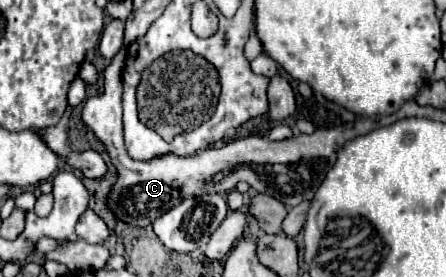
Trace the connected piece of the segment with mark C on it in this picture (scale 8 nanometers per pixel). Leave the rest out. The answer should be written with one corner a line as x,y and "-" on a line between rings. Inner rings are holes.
126,48
112,60
106,68
104,76
104,94
100,98
88,98
84,102
82,120
96,134
96,138
108,150
112,164
116,166
116,182
108,192
108,208
116,214
116,220
134,224
144,228
152,224
156,218
178,206
184,198
202,196
202,194
228,194
236,188
236,184
248,182
256,192
270,194
276,200
284,202
288,208
300,204
302,200
312,200
326,174
336,162
338,150
346,140
352,140
358,134
374,130
378,126
376,118
360,118
354,124
354,134
344,132
344,128
320,128
314,134
298,134
282,142
264,140
260,136
248,136
240,140
232,140
222,148
206,148
188,156
178,156
174,152
154,156
152,160
140,162
128,156
122,142
122,66
124,66

